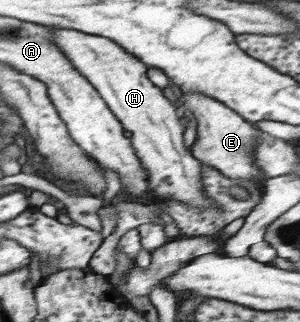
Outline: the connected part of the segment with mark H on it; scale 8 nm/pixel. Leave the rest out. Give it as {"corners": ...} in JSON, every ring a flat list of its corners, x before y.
{"corners":[[50,27,50,37,53,44,57,45,71,64,98,89,101,97,110,105,113,113,122,121,124,129,132,139,135,151,147,168,150,177,151,191,154,193,154,200,165,201,167,198,177,198,187,204,193,204,199,208,211,208,217,203,213,203,211,197,207,197,207,191,203,189,203,164,192,153,192,149,185,147,182,117,174,102,169,101,163,90,151,81,148,77,149,67,135,55,127,52,118,42,110,38,101,37,94,34,82,33,75,29,62,29,61,27]]}

